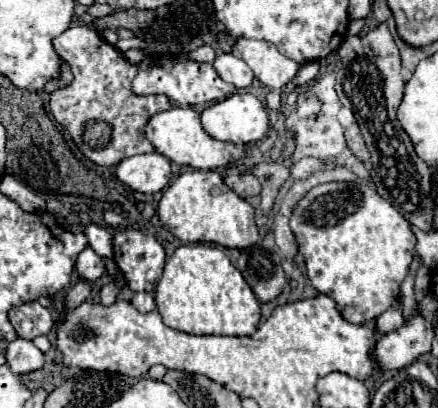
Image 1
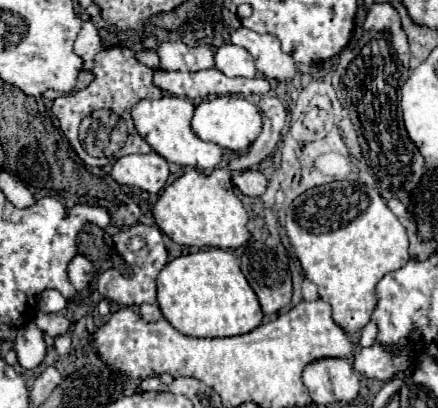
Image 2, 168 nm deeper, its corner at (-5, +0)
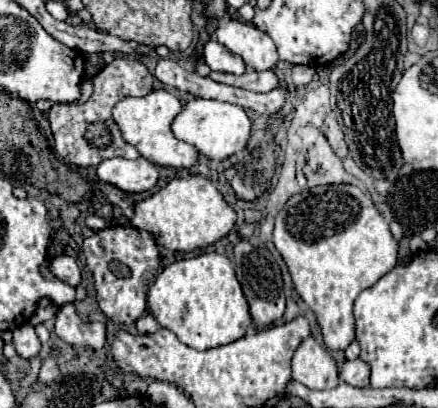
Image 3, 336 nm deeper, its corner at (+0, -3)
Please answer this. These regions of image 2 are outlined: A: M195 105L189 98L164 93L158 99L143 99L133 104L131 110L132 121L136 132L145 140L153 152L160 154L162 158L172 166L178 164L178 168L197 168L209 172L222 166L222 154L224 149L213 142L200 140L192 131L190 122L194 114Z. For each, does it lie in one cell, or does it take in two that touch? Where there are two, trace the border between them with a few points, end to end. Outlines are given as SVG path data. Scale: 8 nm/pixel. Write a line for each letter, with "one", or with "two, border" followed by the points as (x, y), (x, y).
A: one

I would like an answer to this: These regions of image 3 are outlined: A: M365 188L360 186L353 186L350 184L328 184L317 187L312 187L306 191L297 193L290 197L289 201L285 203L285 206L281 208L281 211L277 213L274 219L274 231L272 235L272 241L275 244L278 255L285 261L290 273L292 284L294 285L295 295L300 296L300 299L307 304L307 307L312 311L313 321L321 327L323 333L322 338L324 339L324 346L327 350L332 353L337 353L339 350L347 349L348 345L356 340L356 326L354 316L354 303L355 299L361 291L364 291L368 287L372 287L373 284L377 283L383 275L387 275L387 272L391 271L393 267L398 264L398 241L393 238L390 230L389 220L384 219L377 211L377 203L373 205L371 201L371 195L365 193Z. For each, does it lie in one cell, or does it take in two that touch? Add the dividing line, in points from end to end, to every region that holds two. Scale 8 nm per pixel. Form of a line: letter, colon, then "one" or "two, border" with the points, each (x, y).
A: one

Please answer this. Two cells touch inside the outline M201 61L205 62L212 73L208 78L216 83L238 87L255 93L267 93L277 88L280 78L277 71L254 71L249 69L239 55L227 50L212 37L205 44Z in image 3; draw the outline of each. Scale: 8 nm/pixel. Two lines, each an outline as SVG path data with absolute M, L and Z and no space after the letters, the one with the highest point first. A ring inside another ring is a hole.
M213 37L205 44L201 61L205 62L212 72L243 75L249 69L239 55L227 50L227 47Z
M248 69L243 75L232 75L231 73L212 72L208 78L216 83L224 83L230 87L238 87L255 93L267 93L277 88L280 78L277 78L277 71L254 71Z

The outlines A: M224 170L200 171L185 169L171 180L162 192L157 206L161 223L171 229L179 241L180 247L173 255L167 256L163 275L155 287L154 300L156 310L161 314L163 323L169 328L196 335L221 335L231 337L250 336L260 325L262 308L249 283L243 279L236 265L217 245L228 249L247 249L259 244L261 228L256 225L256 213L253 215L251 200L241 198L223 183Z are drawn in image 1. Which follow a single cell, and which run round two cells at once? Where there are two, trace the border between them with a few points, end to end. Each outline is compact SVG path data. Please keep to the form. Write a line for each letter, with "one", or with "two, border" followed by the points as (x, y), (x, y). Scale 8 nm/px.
A: two, border (181, 244), (203, 242), (216, 245)

